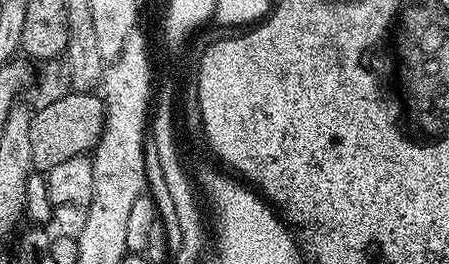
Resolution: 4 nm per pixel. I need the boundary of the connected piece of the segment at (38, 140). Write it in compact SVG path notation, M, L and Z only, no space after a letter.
M72 93L45 108L36 110L29 125L29 146L32 154L31 166L36 172L46 173L53 165L69 161L69 157L94 152L103 136L105 108L102 98L95 93Z

